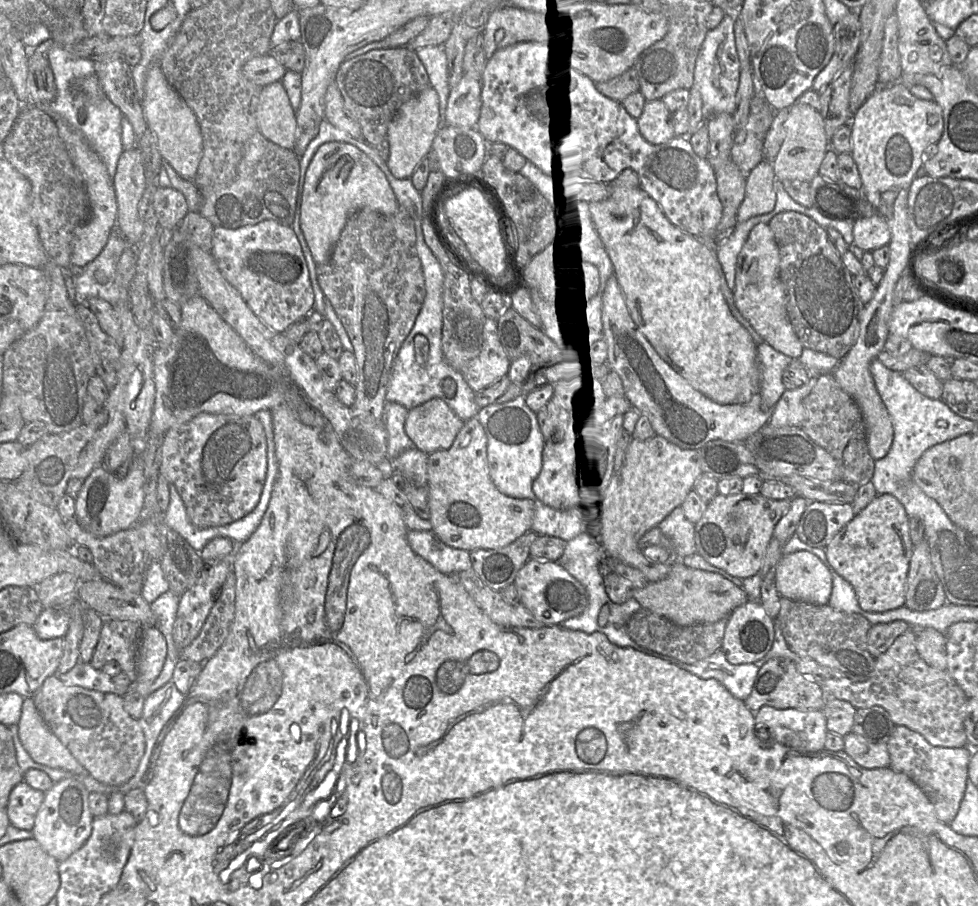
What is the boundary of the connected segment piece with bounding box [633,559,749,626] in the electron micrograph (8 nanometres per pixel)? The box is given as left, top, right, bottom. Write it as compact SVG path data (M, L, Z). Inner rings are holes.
M681 559L674 561L671 571L664 579L634 589L633 597L640 602L642 608L649 609L679 626L713 623L728 618L735 608L749 599L742 587L722 575L690 568Z

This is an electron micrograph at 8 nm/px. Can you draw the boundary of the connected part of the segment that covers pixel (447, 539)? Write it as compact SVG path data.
M477 418L464 421L450 448L428 454L427 471L432 532L447 545L468 552L500 548L531 530L533 502L506 496L490 478L487 436Z

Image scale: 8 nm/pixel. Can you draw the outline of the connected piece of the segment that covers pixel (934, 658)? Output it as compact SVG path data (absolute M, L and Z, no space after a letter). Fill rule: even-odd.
M933 628L917 629L917 650L931 667L947 670L946 639L942 632Z

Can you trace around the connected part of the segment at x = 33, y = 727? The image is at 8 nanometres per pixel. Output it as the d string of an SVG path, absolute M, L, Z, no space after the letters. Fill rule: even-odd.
M32 697L24 698L17 726L20 741L33 761L76 775L89 774L49 729Z

